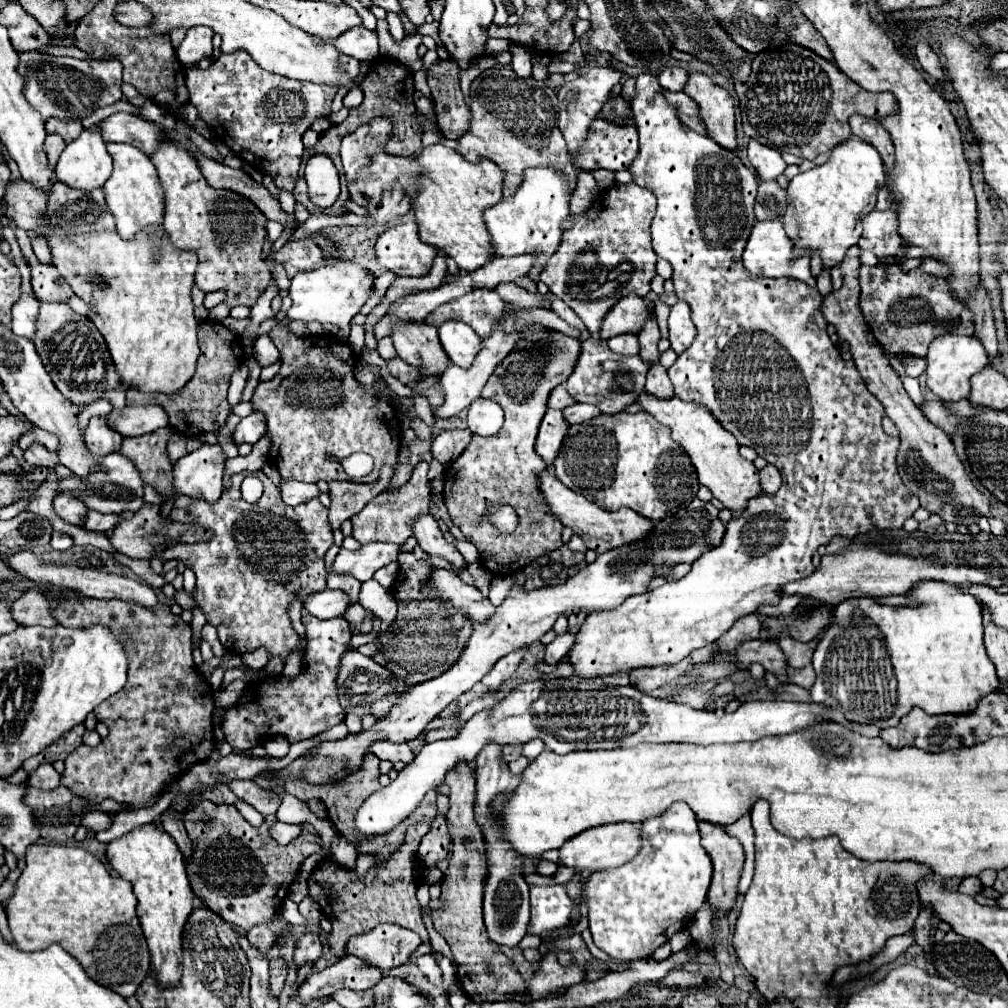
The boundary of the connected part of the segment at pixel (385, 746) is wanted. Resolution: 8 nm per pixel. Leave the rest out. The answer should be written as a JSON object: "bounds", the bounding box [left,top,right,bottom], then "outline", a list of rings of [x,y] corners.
{"bounds":[371,741,413,763],"outline":[[[377,741],[371,745],[371,753],[377,755],[379,759],[385,759],[385,761],[391,761],[391,763],[397,763],[397,761],[403,761],[403,763],[409,763],[413,761],[413,751],[407,743],[401,743],[401,745],[393,745],[393,743],[387,743],[387,741]]]}

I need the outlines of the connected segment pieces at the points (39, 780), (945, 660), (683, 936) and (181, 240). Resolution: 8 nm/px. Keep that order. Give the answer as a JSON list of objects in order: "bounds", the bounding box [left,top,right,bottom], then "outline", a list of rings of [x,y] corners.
[{"bounds":[29,765,61,789],"outline":[[[41,765],[39,769],[35,769],[31,775],[29,775],[29,785],[31,787],[37,787],[37,789],[55,789],[59,787],[61,775],[53,769],[53,765]]]},{"bounds":[811,581,1001,729],"outline":[[[923,581],[919,583],[919,587],[915,587],[911,593],[911,597],[917,597],[921,601],[919,607],[887,607],[887,605],[879,605],[875,603],[871,597],[859,597],[859,599],[849,599],[843,601],[841,605],[835,607],[835,623],[825,631],[823,639],[819,641],[815,653],[813,653],[813,667],[817,673],[817,681],[811,687],[811,697],[815,703],[833,707],[843,711],[845,719],[851,723],[859,723],[859,725],[877,725],[879,729],[887,729],[887,727],[895,727],[899,725],[901,717],[907,715],[913,707],[923,707],[925,713],[929,715],[943,715],[943,713],[955,713],[955,715],[967,715],[973,713],[977,703],[995,691],[1001,691],[1001,683],[997,679],[995,673],[995,665],[991,663],[991,659],[985,653],[983,647],[983,617],[981,617],[981,605],[977,603],[977,599],[973,595],[961,593],[959,587],[949,587],[947,583],[939,583],[939,581]]]},{"bounds":[668,929,692,952],"outline":[[[682,929],[675,933],[668,942],[671,945],[672,952],[678,952],[692,942],[692,937],[688,930]]]},{"bounds":[151,141,271,307],"outline":[[[169,141],[159,143],[157,153],[151,157],[151,161],[157,167],[157,173],[159,173],[163,191],[165,191],[165,231],[169,233],[173,247],[177,247],[179,251],[197,253],[197,259],[199,259],[197,287],[205,293],[225,291],[227,293],[225,303],[229,307],[237,307],[237,305],[251,307],[271,281],[271,273],[261,257],[263,241],[267,235],[265,215],[255,205],[251,205],[251,201],[243,199],[241,195],[235,195],[233,191],[209,187],[199,171],[197,161],[189,155],[189,151],[183,151],[183,147],[179,147],[179,145],[173,145]]]}]

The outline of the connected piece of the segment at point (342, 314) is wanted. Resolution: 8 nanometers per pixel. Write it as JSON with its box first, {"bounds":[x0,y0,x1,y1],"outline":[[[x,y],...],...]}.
{"bounds":[287,261,375,327],"outline":[[[335,261],[323,267],[315,267],[309,271],[301,271],[291,279],[289,297],[293,305],[287,313],[291,321],[319,321],[319,323],[335,323],[339,327],[347,327],[349,321],[361,311],[365,301],[371,295],[375,275],[353,261]]]}

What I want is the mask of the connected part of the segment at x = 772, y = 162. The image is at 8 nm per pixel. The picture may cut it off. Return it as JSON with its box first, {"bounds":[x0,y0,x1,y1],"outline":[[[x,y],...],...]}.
{"bounds":[747,141,787,181],"outline":[[[751,141],[747,153],[749,153],[749,161],[755,167],[755,171],[757,171],[761,181],[777,179],[787,167],[785,161],[781,159],[779,151],[771,149],[767,145],[761,145],[759,141]]]}

